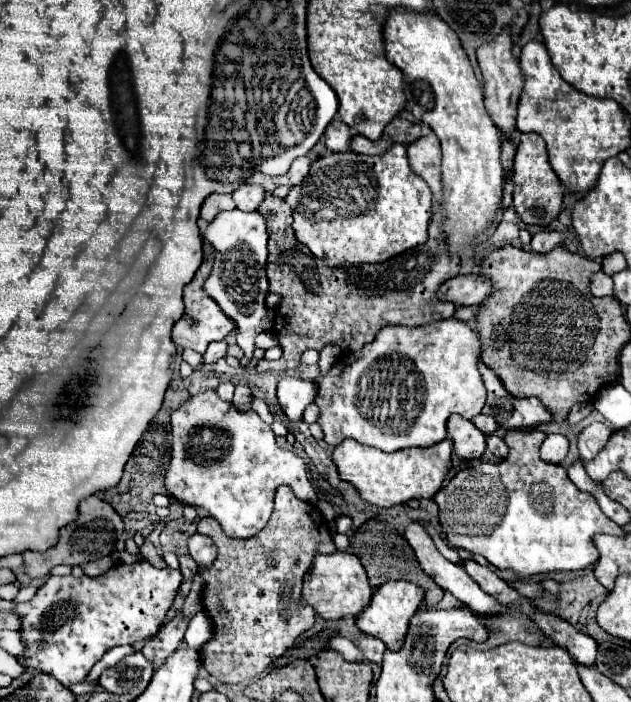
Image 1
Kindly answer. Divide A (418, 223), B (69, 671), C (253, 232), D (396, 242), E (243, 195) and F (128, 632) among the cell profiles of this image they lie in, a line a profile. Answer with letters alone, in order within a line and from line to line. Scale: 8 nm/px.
A D
B F
C
E

